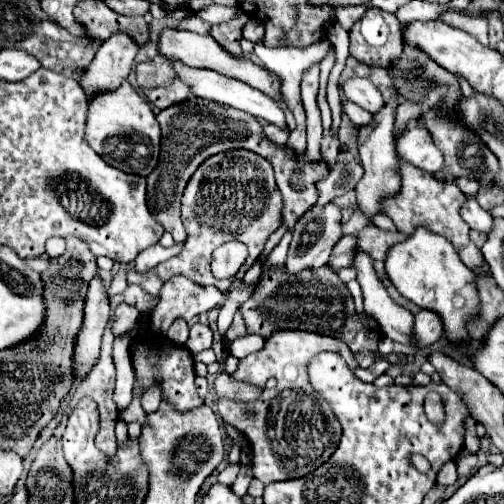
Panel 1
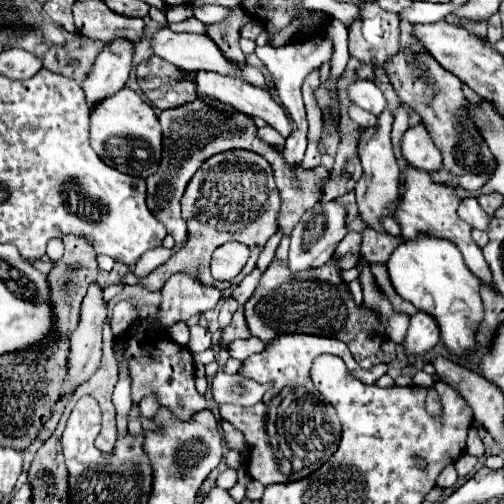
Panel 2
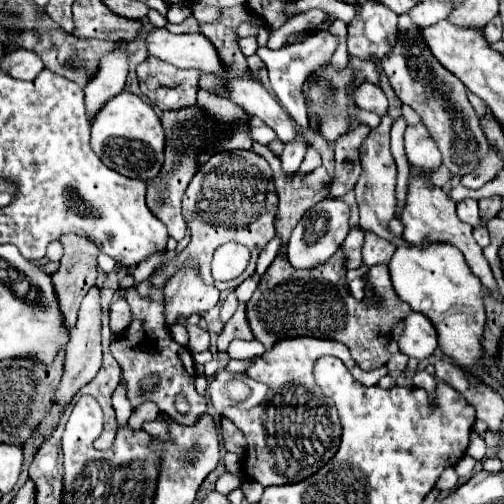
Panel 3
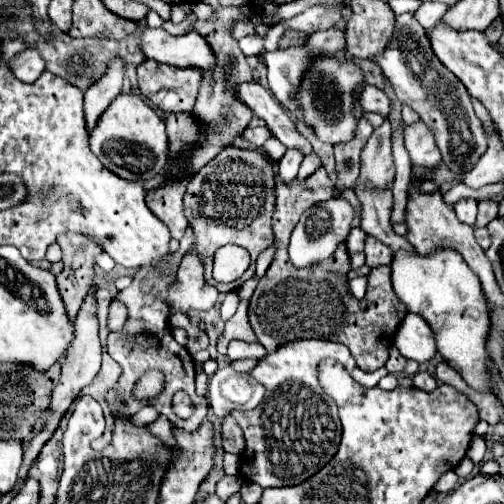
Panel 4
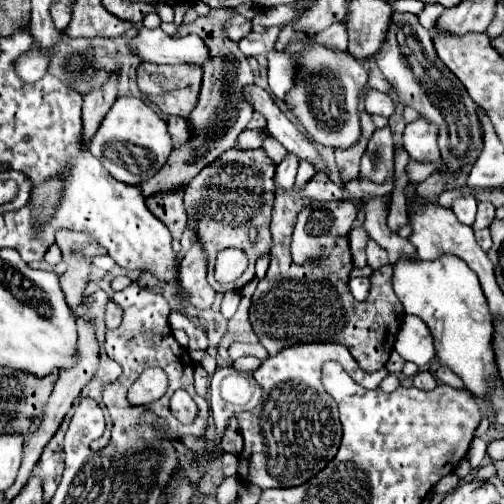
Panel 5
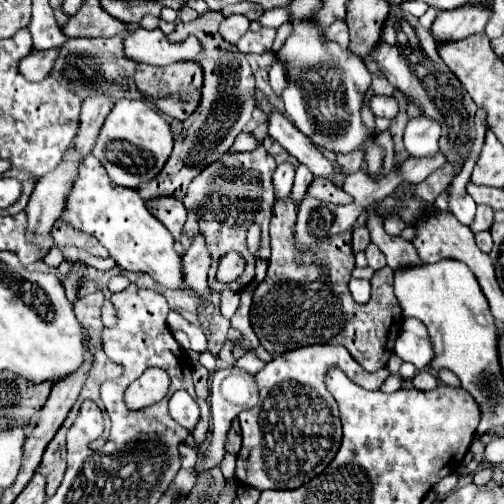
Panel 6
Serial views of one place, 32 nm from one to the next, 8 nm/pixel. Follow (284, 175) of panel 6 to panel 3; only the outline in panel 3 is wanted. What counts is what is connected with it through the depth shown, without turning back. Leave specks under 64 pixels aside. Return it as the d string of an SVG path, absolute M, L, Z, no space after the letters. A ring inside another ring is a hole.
M288 144L284 154L280 156L282 160L282 172L286 172L286 176L292 176L294 172L298 172L302 160L304 160L304 148L300 148L300 144Z

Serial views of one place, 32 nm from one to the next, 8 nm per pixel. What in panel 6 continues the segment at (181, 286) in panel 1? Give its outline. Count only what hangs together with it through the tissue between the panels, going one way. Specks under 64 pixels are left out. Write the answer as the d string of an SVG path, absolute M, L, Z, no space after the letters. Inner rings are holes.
M196 234L192 240L192 246L186 250L184 258L184 280L186 284L204 300L212 294L212 288L208 286L208 268L210 268L210 252L206 248L204 236Z

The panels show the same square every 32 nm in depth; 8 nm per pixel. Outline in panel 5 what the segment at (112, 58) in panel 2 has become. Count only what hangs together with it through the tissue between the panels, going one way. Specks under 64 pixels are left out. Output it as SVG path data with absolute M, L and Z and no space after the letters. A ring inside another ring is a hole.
M114 74L108 78L108 84L104 84L104 88L90 92L84 96L84 106L82 106L82 136L80 142L82 146L88 150L90 142L96 134L96 130L100 128L104 116L108 114L108 110L112 108L114 100L116 100L116 92L118 92L118 84L120 84L120 74Z

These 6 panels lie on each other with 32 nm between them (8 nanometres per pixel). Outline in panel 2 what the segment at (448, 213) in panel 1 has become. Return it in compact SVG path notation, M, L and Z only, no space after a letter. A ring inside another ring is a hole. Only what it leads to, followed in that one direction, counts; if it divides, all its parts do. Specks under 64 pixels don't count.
M408 166L406 170L406 192L404 192L404 198L398 202L396 206L396 212L394 212L394 218L400 222L402 226L402 234L404 234L404 240L416 240L420 234L428 234L428 236L434 236L434 238L444 238L444 240L450 240L454 246L458 246L458 250L462 252L464 260L466 260L466 266L484 282L484 284L490 284L494 286L494 280L492 280L492 272L482 256L482 250L480 246L472 240L472 226L470 224L464 224L456 210L458 210L458 204L462 200L456 198L454 194L454 188L452 186L440 186L440 184L434 184L430 174L424 172L424 170L416 170L412 166Z

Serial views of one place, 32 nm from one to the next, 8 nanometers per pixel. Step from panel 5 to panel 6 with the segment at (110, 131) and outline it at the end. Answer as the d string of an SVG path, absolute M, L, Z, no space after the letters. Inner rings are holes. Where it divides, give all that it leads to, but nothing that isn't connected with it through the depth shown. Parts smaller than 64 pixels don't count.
M122 98L108 114L92 154L102 162L114 184L136 188L138 184L150 182L158 176L172 154L172 140L170 124L158 112L140 100Z

